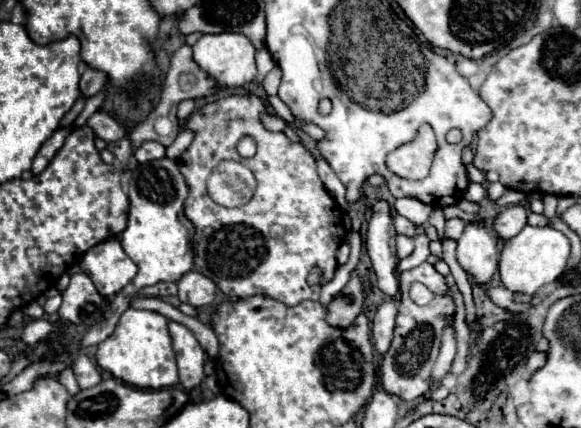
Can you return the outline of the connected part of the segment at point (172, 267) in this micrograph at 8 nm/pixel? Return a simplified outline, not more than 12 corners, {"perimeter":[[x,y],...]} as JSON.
{"perimeter":[[170,158],[130,178],[120,238],[136,292],[194,266],[188,186]]}

